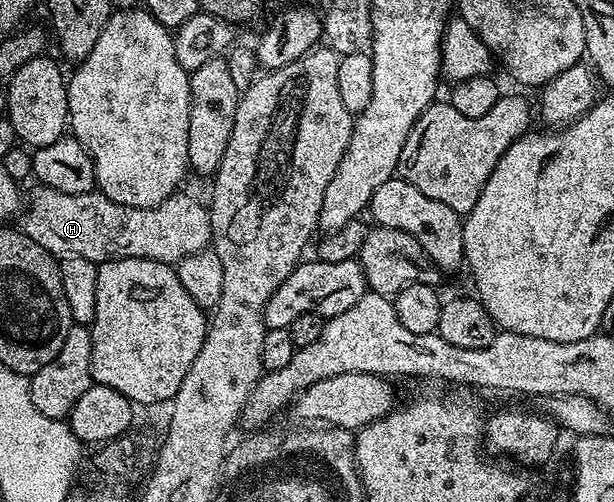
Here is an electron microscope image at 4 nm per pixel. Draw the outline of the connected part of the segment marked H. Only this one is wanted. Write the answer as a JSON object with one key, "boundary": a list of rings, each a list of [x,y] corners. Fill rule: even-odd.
{"boundary":[[[36,187],[32,198],[29,201],[27,198],[26,208],[19,214],[18,228],[21,233],[34,239],[34,243],[41,245],[47,253],[51,253],[57,259],[82,255],[82,259],[90,259],[97,263],[117,261],[127,257],[175,263],[186,255],[194,255],[198,251],[209,248],[212,240],[212,219],[209,210],[205,206],[203,209],[194,198],[187,197],[184,191],[171,193],[165,201],[154,207],[126,207],[122,203],[114,203],[106,199],[106,195],[99,191],[82,195],[66,195],[62,191]]]}

